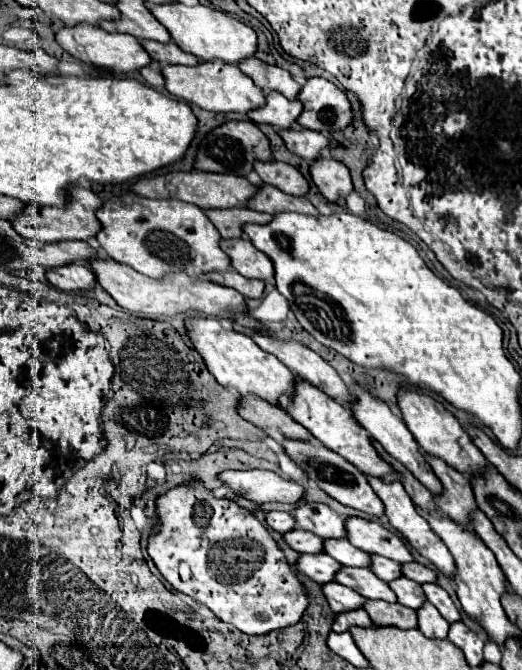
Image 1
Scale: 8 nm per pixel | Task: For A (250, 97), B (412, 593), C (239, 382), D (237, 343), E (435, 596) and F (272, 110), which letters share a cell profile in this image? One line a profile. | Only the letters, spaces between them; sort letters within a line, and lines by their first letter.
A
B
C D
E
F

